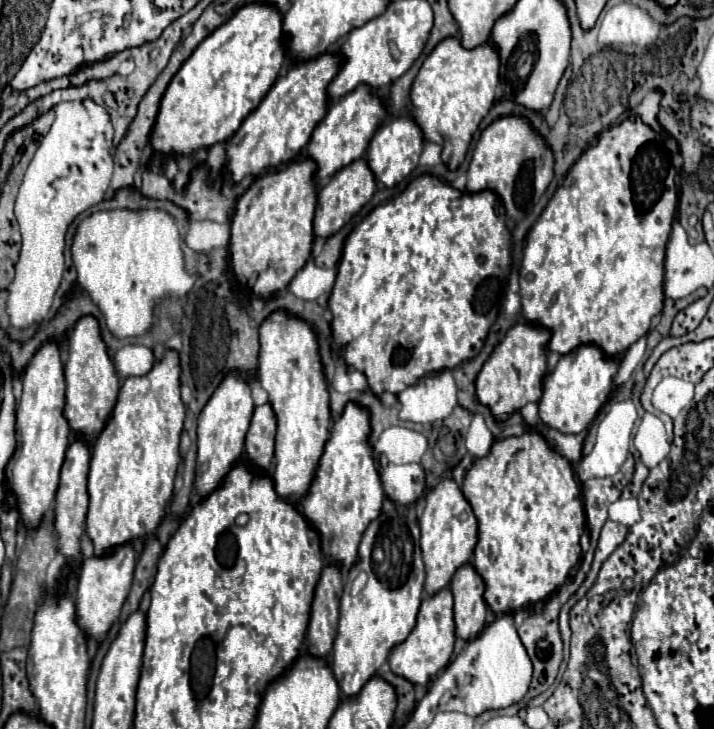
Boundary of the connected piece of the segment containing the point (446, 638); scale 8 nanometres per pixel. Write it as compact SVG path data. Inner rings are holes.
M442 588L432 596L424 596L416 626L412 628L412 632L404 642L400 642L390 650L388 664L394 674L404 676L412 684L428 684L450 662L454 640L456 636L454 636L454 616L452 616L452 592L450 588Z

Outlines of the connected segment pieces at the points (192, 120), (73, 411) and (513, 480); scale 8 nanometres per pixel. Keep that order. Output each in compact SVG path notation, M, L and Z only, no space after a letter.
M252 2L206 36L182 64L160 104L152 146L162 154L192 154L198 148L228 140L242 120L266 96L286 56L282 12L268 2Z
M82 316L68 336L68 360L66 360L66 420L72 434L82 434L90 442L104 428L110 418L110 408L118 396L120 378L118 370L108 356L108 346L100 334L100 324L94 316Z
M538 432L494 440L490 452L476 458L464 476L462 492L478 518L478 544L474 548L474 568L486 582L486 602L496 612L514 612L546 600L560 588L572 568L580 562L580 534L584 532L584 506L580 484L574 480L572 464L560 456Z

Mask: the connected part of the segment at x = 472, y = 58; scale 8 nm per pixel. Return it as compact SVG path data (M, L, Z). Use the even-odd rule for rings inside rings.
M452 36L434 46L412 82L412 116L420 124L426 140L444 146L442 162L450 170L462 164L472 134L478 130L482 118L488 114L490 106L496 100L498 68L500 56L496 46L488 42L466 50L460 40Z

